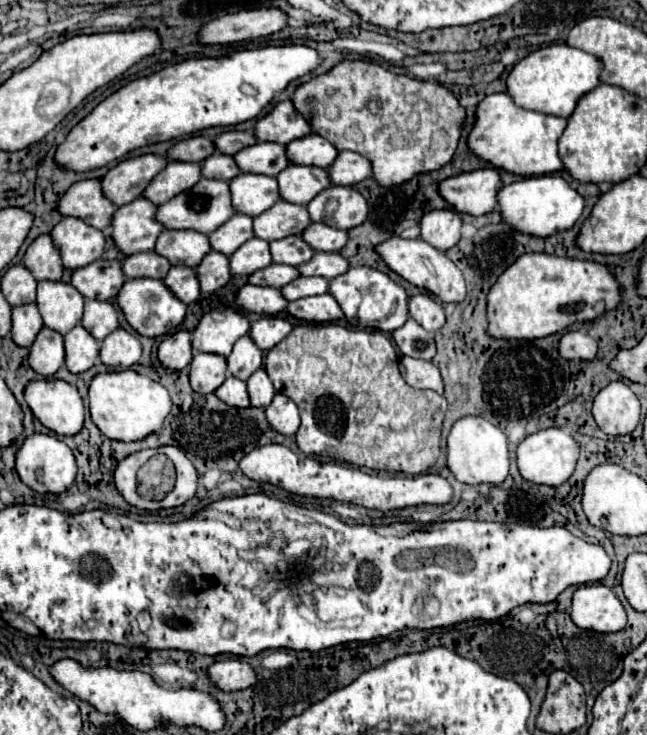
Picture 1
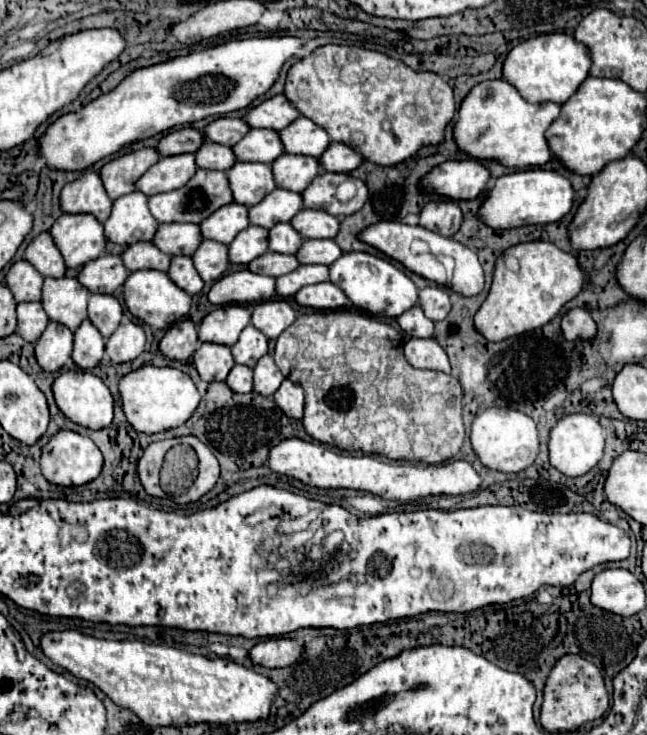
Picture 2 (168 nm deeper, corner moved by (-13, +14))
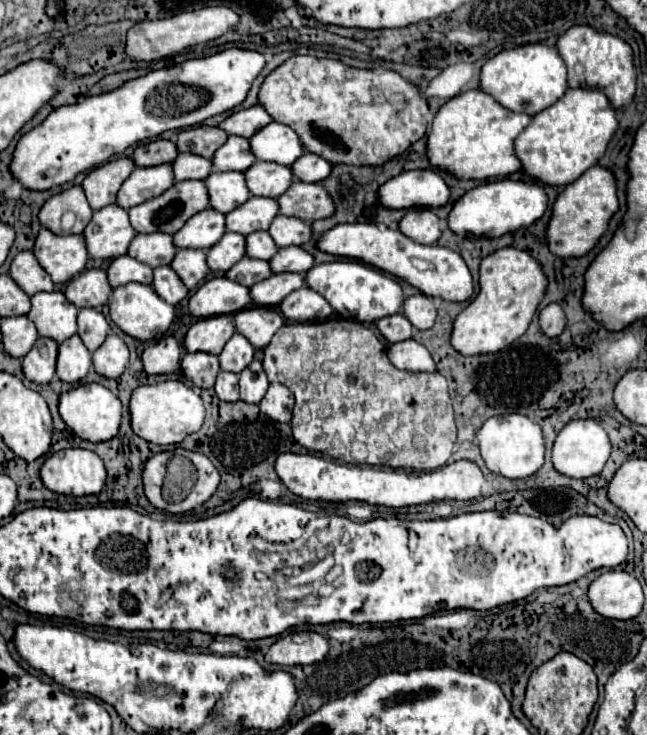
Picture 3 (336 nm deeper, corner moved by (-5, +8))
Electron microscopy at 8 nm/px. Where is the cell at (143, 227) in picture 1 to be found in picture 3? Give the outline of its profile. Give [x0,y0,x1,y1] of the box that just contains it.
[83,205,137,259]

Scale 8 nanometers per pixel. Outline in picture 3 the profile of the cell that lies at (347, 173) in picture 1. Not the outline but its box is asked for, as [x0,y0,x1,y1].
[291,153,331,183]

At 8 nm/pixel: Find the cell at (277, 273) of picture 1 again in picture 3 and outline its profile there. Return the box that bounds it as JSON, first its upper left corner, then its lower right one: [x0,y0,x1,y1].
[225,257,273,287]

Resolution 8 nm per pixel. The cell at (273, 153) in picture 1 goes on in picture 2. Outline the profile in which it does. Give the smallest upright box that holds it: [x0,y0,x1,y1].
[235,129,283,163]

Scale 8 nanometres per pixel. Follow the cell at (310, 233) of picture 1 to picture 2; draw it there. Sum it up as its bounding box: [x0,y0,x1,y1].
[291,209,339,239]

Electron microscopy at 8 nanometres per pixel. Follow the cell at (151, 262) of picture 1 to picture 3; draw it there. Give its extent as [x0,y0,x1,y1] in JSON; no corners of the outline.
[107,255,153,289]

